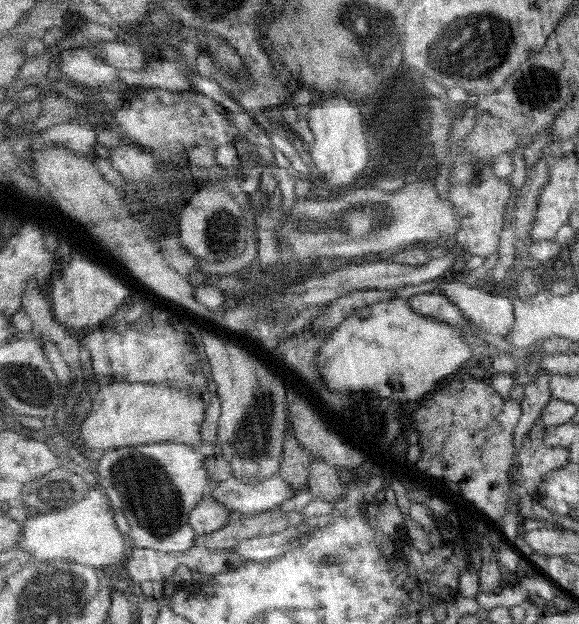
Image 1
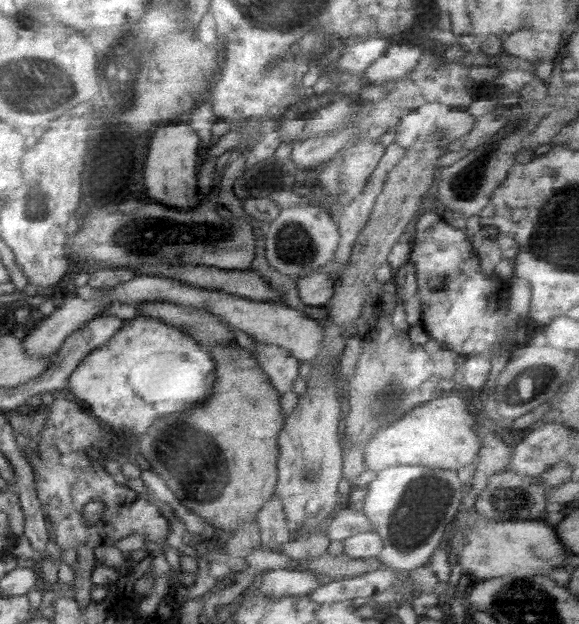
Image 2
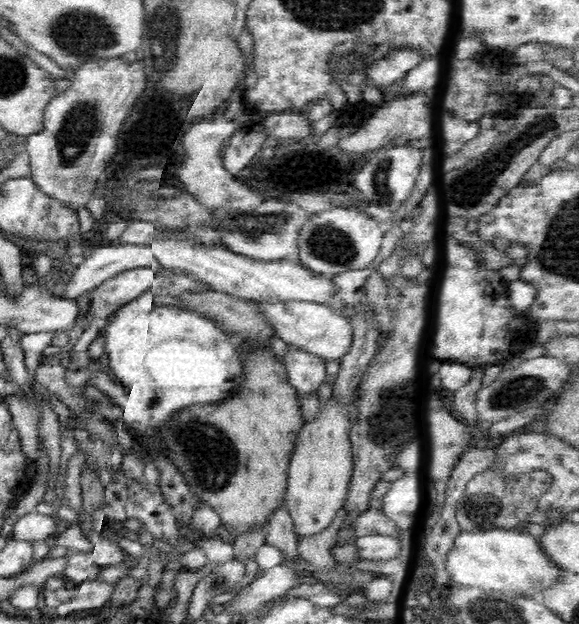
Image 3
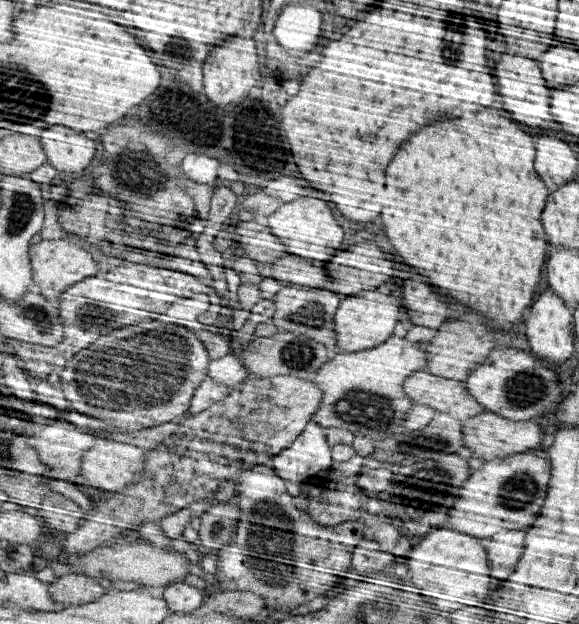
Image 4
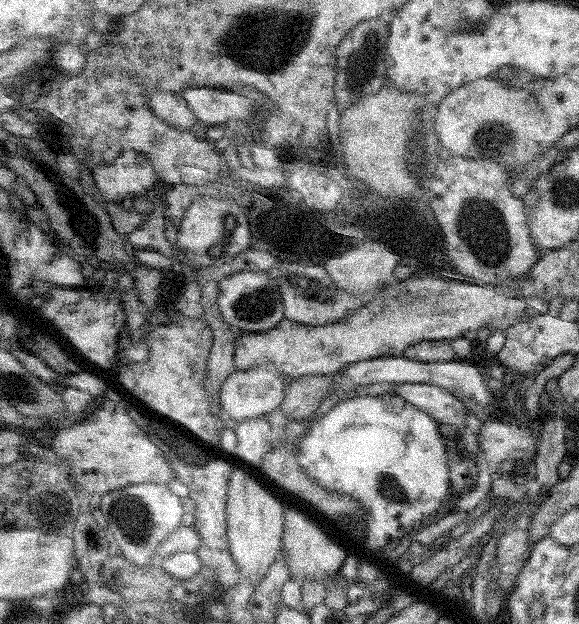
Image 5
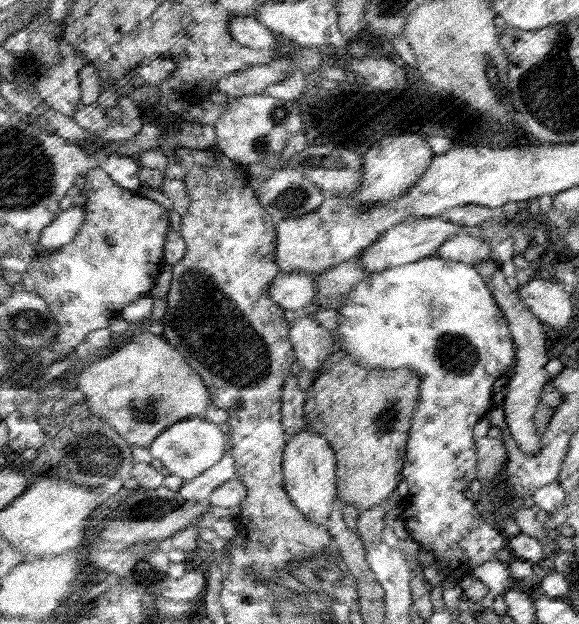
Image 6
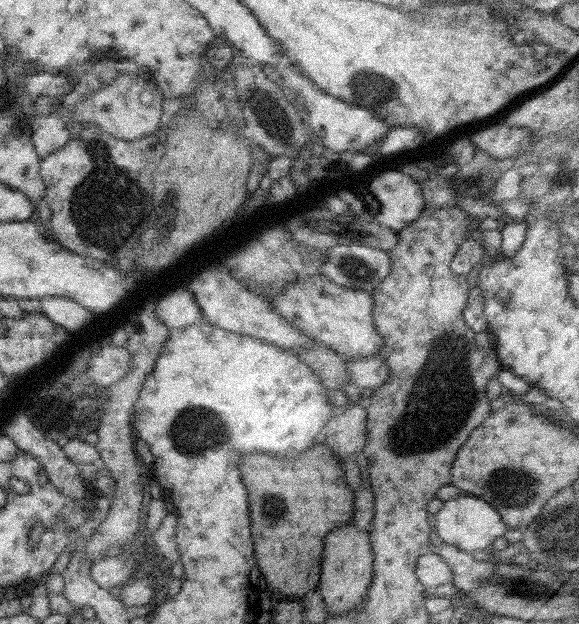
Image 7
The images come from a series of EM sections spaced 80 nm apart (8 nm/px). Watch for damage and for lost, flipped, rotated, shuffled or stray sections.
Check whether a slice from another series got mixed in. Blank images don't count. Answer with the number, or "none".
4

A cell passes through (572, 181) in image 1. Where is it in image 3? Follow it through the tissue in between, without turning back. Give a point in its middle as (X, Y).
(20, 209)

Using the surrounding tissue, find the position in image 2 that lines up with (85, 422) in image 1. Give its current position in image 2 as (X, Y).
(465, 432)

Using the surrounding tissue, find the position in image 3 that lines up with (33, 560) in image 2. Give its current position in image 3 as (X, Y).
(39, 507)

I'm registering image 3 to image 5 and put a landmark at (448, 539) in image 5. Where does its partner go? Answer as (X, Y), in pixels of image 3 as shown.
(100, 411)

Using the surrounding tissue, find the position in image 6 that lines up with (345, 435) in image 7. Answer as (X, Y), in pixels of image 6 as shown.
(306, 357)

